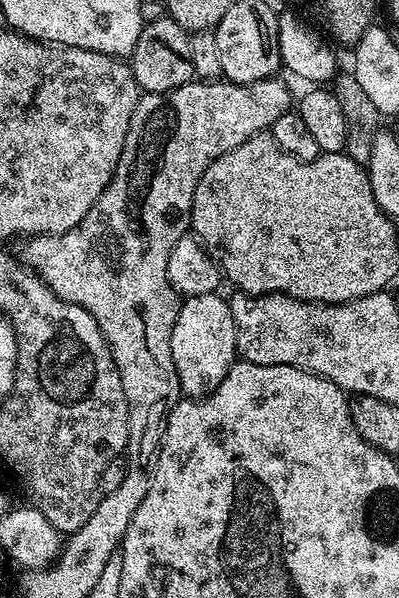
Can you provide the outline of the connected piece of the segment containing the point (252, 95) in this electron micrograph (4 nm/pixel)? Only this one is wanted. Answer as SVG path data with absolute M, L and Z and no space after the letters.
M281 77L260 79L254 83L194 81L192 83L185 83L181 87L176 87L170 91L165 91L162 95L142 94L141 98L137 100L137 108L131 117L131 125L121 150L121 156L117 162L117 168L113 174L113 180L107 185L107 189L103 189L99 201L87 213L87 217L83 217L83 221L79 221L77 227L72 227L61 235L35 235L26 238L22 242L25 244L21 247L21 255L19 254L20 262L24 266L36 271L38 277L60 299L87 309L87 313L91 313L91 317L97 319L99 329L103 333L103 337L113 354L113 360L117 366L119 377L123 381L123 393L129 391L129 395L173 395L173 379L169 379L169 363L157 363L157 359L161 359L161 355L157 355L157 351L161 351L161 347L165 347L165 343L161 343L161 339L145 339L145 327L149 327L149 335L153 335L153 331L157 331L157 335L161 335L161 331L165 331L165 327L169 327L169 323L175 325L177 320L181 303L179 302L179 292L169 279L167 261L171 257L171 249L180 239L186 238L187 232L190 230L190 212L193 209L195 185L199 185L205 170L219 157L223 157L223 153L235 149L235 145L243 145L243 141L247 141L247 137L268 132L272 128L273 123L279 121L279 117L283 117L283 113L287 113L290 109L289 87L281 80Z

